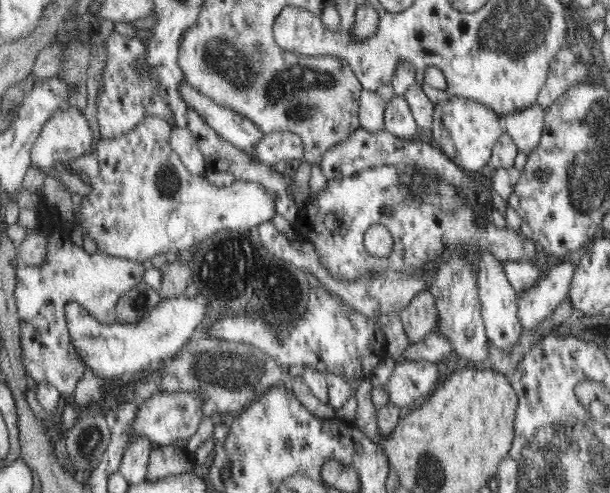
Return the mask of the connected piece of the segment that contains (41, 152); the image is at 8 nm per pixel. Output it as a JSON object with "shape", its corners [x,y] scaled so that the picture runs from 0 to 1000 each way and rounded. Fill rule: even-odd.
{"shape":[[[121,219],[92,223],[79,247],[69,256],[69,264],[51,300],[51,329],[72,345],[89,343],[97,341],[92,339],[95,333],[115,329],[141,308],[151,310],[154,276],[146,256],[138,233]]]}

